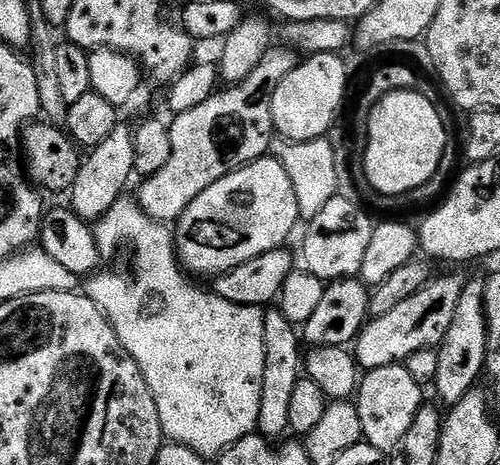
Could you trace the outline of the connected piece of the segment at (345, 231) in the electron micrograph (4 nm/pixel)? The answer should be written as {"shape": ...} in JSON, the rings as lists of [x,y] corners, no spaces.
{"shape":[[[344,196],[332,198],[331,201],[312,215],[313,223],[305,234],[304,269],[322,282],[330,284],[341,279],[356,279],[363,268],[363,258],[367,248],[371,248],[371,236],[375,225],[353,202]]]}

